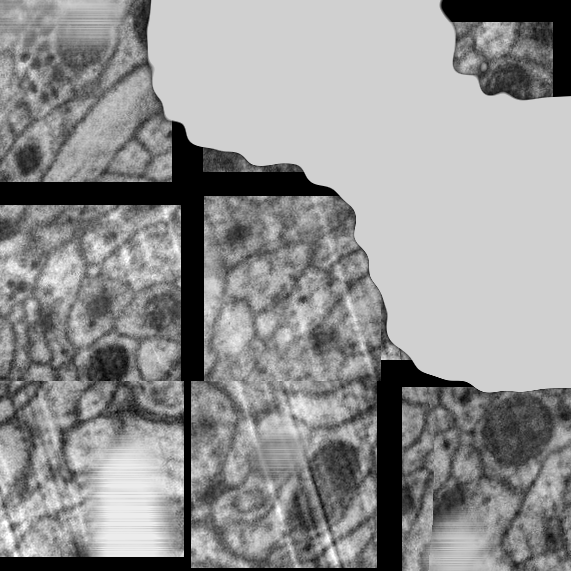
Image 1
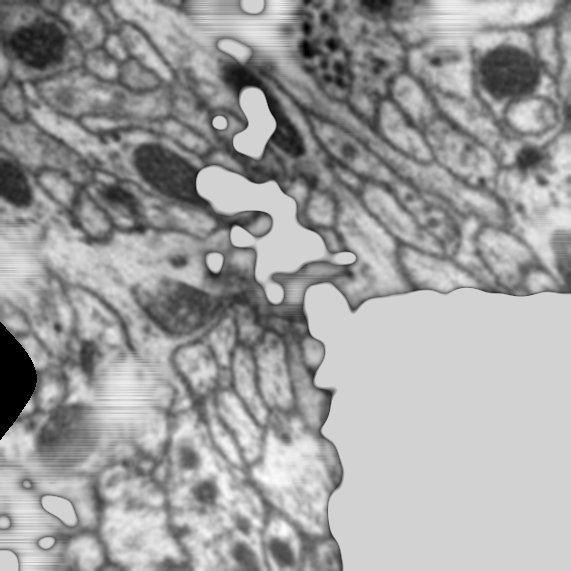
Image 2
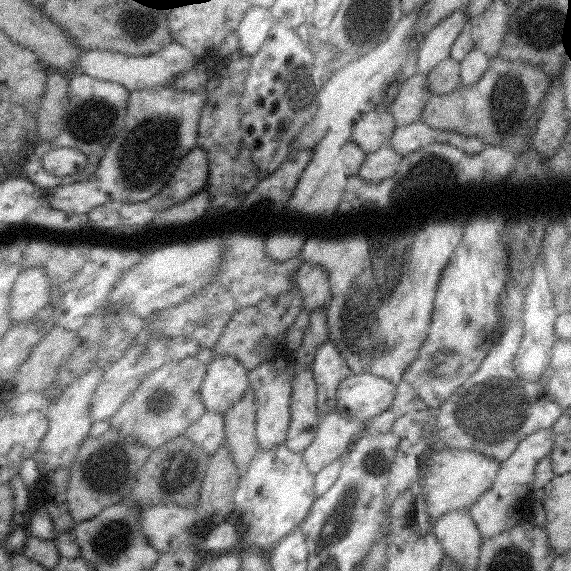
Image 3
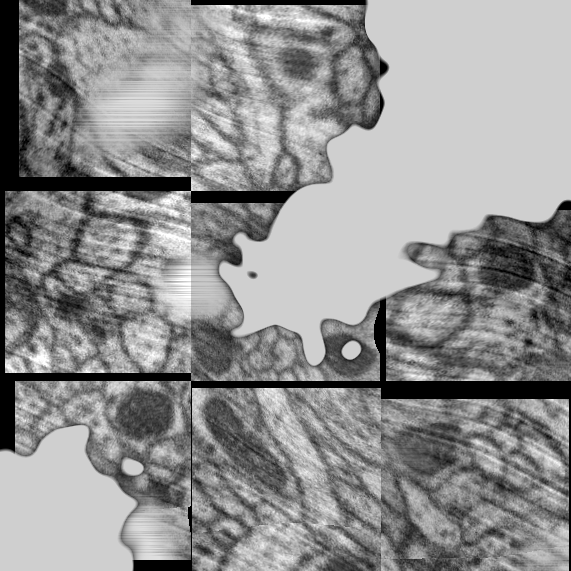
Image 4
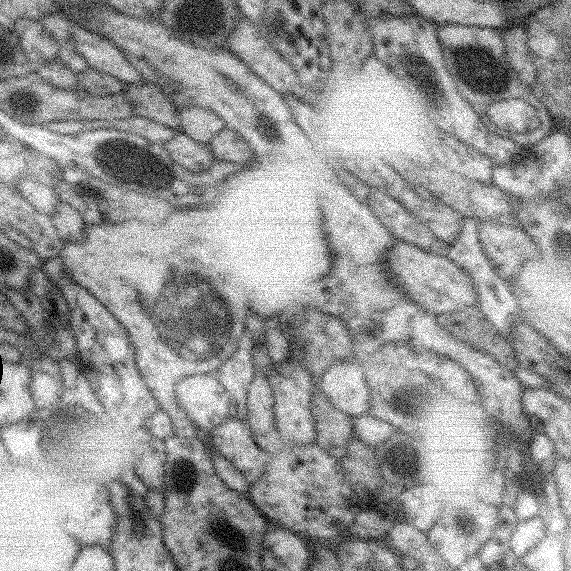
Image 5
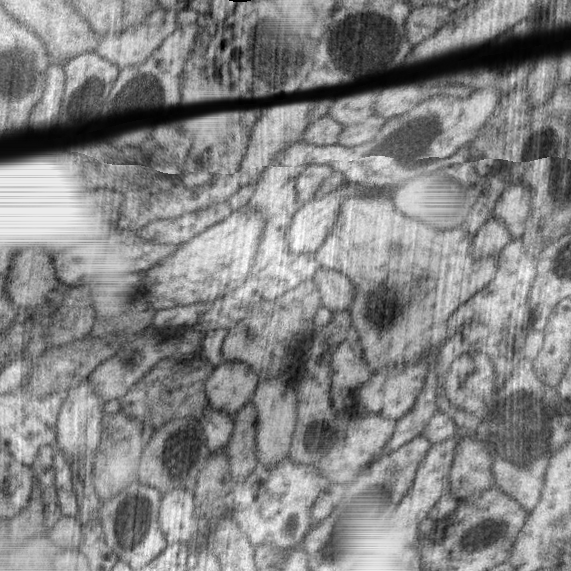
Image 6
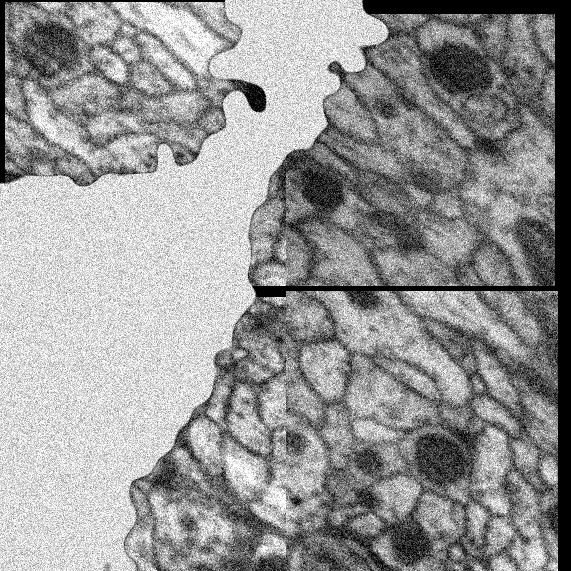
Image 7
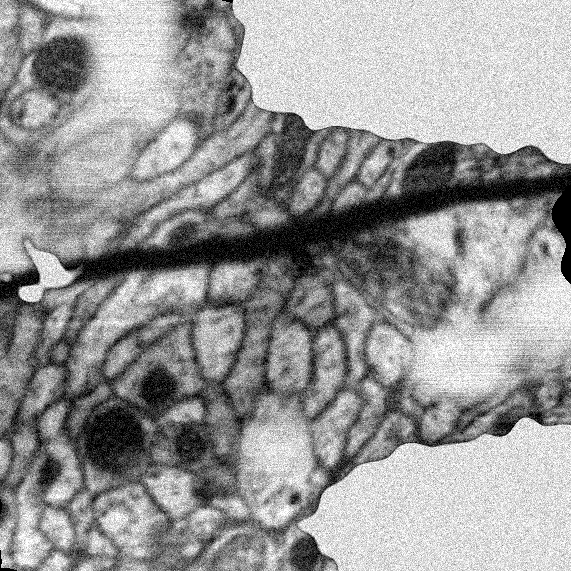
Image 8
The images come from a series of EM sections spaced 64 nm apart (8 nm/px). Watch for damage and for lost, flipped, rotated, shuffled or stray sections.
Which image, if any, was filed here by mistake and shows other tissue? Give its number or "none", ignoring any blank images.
none

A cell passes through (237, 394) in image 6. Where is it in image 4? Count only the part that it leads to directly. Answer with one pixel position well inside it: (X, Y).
(147, 337)

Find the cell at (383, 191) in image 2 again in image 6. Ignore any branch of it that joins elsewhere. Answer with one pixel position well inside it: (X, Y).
(173, 232)

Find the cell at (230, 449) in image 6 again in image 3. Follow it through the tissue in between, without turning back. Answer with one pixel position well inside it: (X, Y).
(240, 426)

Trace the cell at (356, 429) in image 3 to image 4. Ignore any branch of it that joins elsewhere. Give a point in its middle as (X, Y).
(432, 319)

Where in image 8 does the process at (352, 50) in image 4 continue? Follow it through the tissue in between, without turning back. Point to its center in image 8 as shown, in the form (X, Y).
(437, 422)

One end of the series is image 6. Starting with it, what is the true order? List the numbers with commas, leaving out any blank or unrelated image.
6, 1, 3, 5, 2, 8, 7, 4

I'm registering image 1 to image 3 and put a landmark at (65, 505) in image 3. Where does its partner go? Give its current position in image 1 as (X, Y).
(65, 334)

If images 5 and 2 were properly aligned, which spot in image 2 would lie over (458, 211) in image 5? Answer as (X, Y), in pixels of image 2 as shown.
(457, 215)

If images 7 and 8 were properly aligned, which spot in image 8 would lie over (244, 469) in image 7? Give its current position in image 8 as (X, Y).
(328, 434)

